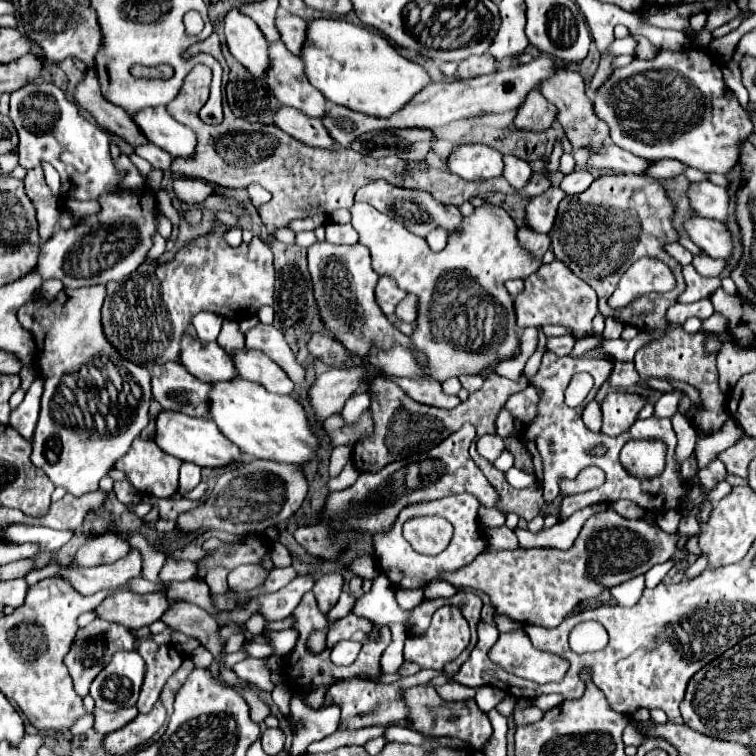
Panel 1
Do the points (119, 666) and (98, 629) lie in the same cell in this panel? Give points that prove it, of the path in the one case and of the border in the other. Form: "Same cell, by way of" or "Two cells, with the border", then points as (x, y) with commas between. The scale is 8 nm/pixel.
Two cells, with the border (89, 695), (91, 682), (105, 668), (106, 663), (111, 661), (115, 652), (136, 649)

